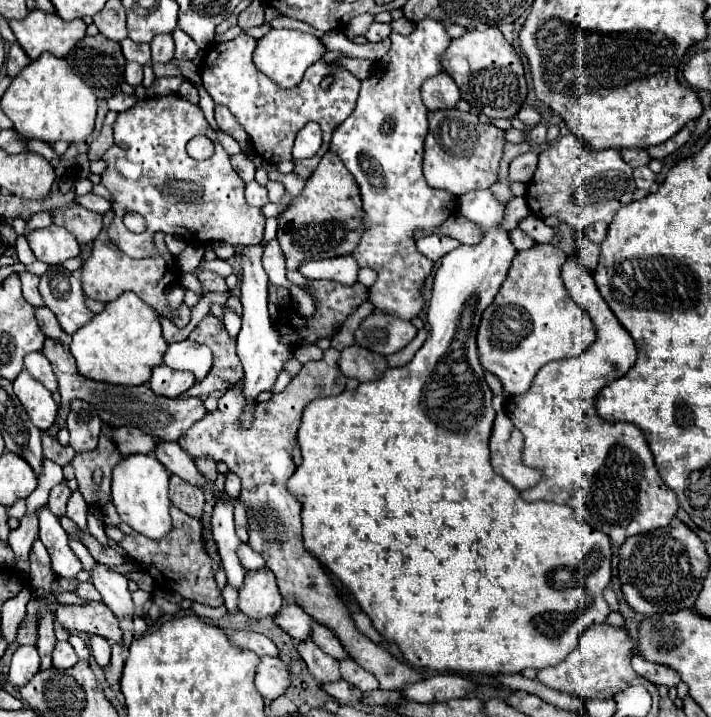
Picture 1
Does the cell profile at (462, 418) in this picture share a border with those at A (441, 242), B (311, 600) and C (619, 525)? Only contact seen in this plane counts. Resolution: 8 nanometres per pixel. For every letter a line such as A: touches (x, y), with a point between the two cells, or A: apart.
A: touches (449, 252)
B: touches (302, 526)
C: touches (573, 512)

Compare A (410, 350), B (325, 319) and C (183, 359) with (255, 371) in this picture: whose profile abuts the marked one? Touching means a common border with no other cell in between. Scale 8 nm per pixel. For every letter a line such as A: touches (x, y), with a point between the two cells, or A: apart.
A: apart
B: touches (279, 336)
C: apart

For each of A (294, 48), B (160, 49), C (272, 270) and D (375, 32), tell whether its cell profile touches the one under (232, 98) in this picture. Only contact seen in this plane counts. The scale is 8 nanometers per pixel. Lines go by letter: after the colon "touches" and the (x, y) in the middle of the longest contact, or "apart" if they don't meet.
A: touches (274, 80)
B: apart
C: apart
D: apart

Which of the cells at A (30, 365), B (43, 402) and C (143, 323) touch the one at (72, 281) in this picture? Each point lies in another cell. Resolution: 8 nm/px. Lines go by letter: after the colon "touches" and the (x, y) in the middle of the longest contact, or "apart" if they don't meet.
A: apart
B: apart
C: touches (83, 325)

